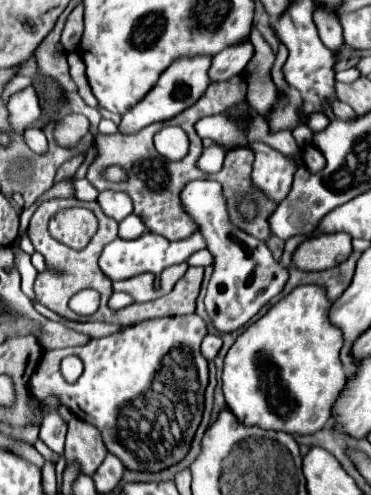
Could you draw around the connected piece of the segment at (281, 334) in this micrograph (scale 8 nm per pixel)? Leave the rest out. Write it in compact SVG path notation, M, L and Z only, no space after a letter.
M316 284L298 286L236 338L224 358L222 382L226 404L240 422L288 434L314 434L328 424L332 400L336 400L336 392L346 384L346 372L342 372L340 362L344 336L328 318L330 306L332 300L328 298L326 288Z

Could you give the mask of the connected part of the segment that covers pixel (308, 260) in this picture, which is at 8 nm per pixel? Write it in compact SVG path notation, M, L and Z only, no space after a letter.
M324 234L302 242L294 254L292 264L298 270L328 270L344 262L352 252L348 234Z

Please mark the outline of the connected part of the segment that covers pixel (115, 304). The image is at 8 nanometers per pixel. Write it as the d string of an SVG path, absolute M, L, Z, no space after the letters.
M114 292L110 296L110 302L108 302L110 310L120 310L120 308L124 308L128 304L132 304L132 298L128 294L124 294L124 292Z

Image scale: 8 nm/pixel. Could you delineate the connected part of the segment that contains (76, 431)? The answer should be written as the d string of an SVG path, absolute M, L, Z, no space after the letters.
M78 417L72 418L67 425L64 456L66 466L72 462L80 464L80 472L92 476L106 456L106 448L97 428Z

